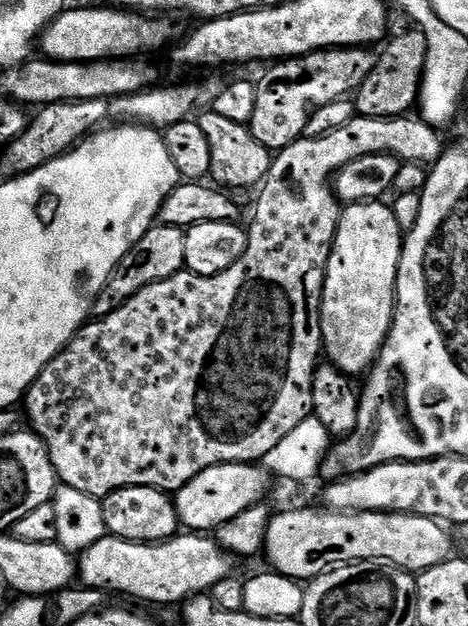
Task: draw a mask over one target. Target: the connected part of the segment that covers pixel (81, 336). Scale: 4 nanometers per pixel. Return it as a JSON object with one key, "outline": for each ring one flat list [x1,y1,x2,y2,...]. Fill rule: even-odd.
{"outline":[[357,115,342,129,334,129,322,137,313,139,301,137,288,147,275,152,270,173,264,178,260,200,256,203,256,216,252,219,252,227,247,228,248,244,246,253,230,265,222,273,214,277,202,277,187,269,178,272,174,277,166,277,166,281,154,281,154,285,146,285,140,289,126,305,114,309,101,319,93,318,73,339,46,365,28,394,22,400,22,407,28,410,26,423,35,434,43,439,50,459,56,469,56,476,63,486,78,489,78,493,86,493,90,497,103,501,110,493,123,487,153,487,159,491,175,493,181,491,198,473,220,463,251,463,259,464,302,421,312,415,314,401,314,373,322,359,322,329,320,328,320,302,324,296,324,274,332,252,331,230,324,231,324,198,330,195,330,180,336,172,341,171,347,163,358,157,367,155,395,155,406,163,435,164,444,154,446,144,440,140,441,132,423,118,401,117,399,119,371,119,365,115]]}

